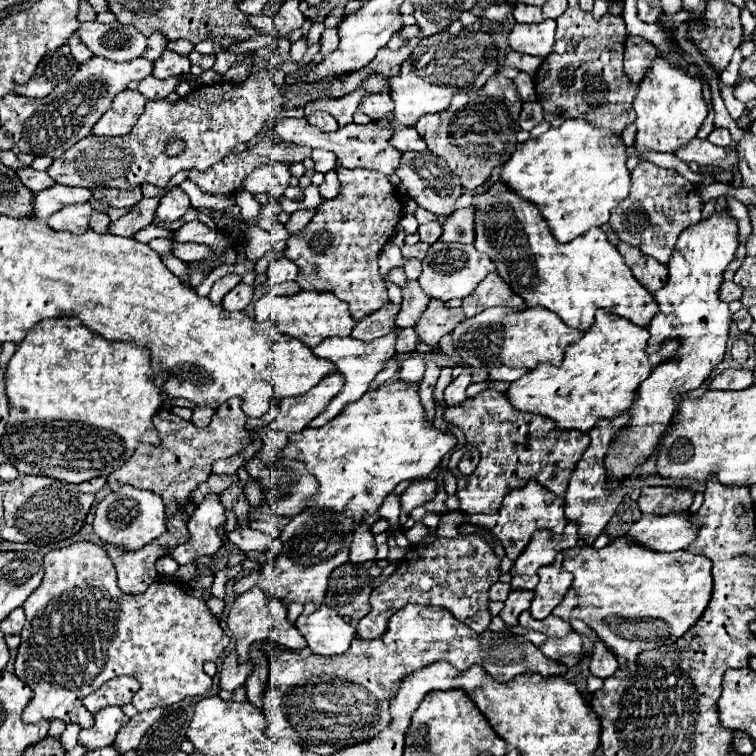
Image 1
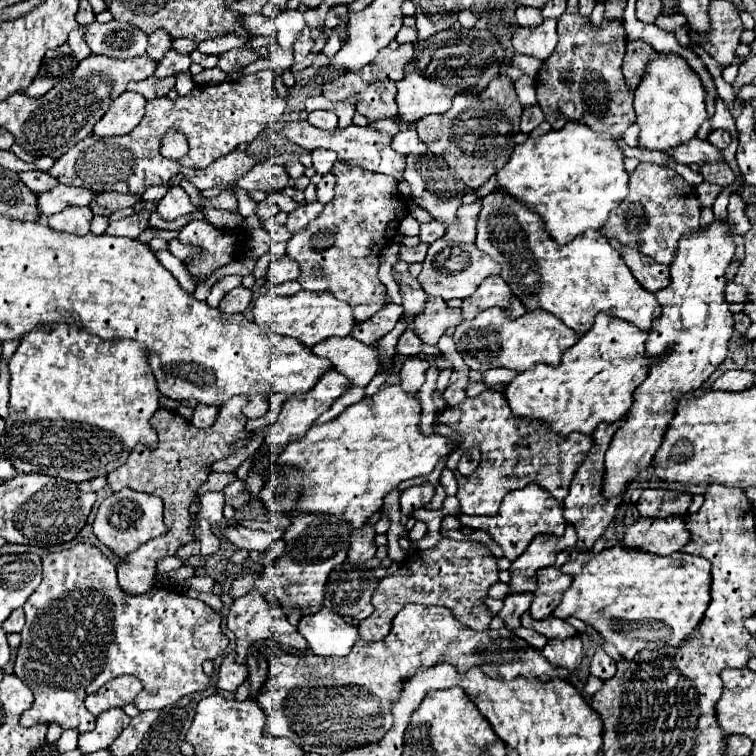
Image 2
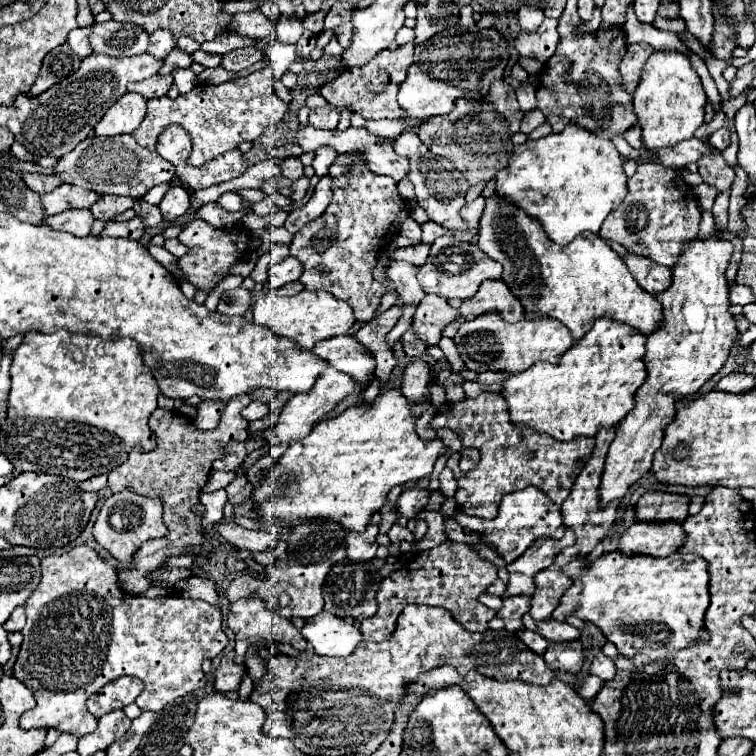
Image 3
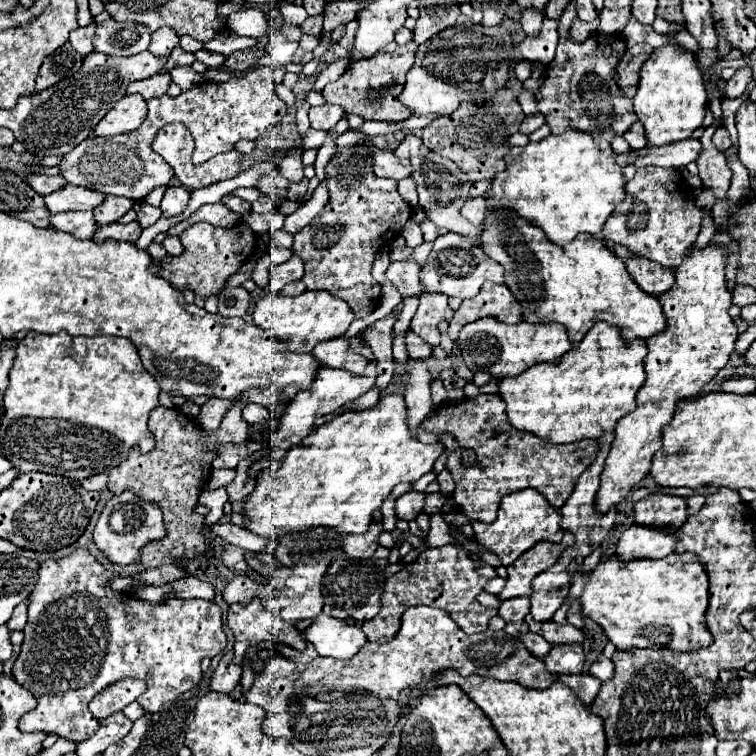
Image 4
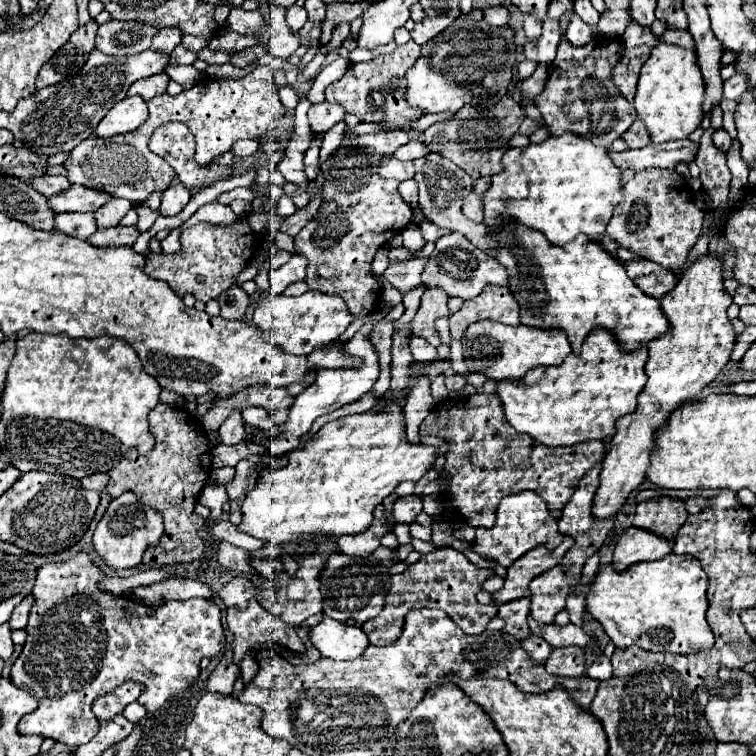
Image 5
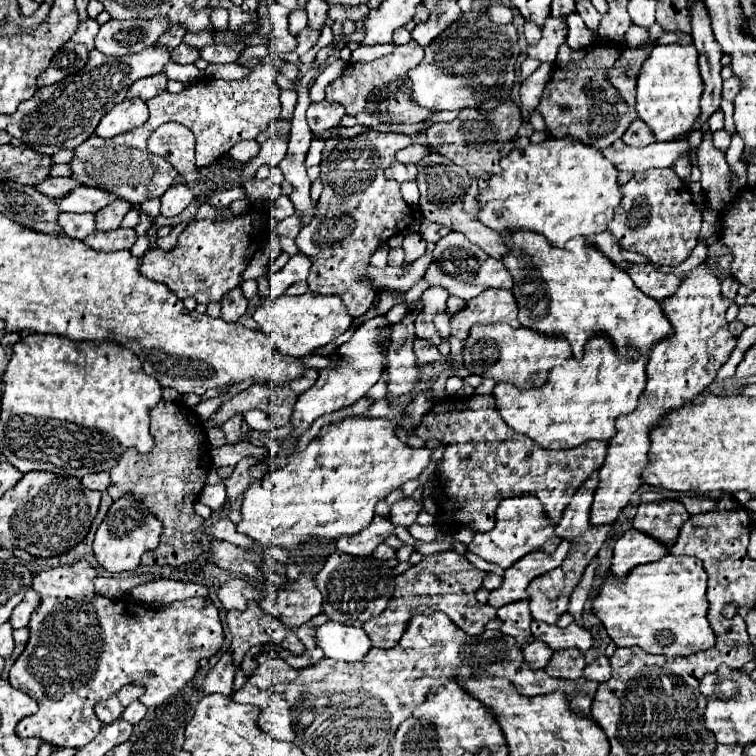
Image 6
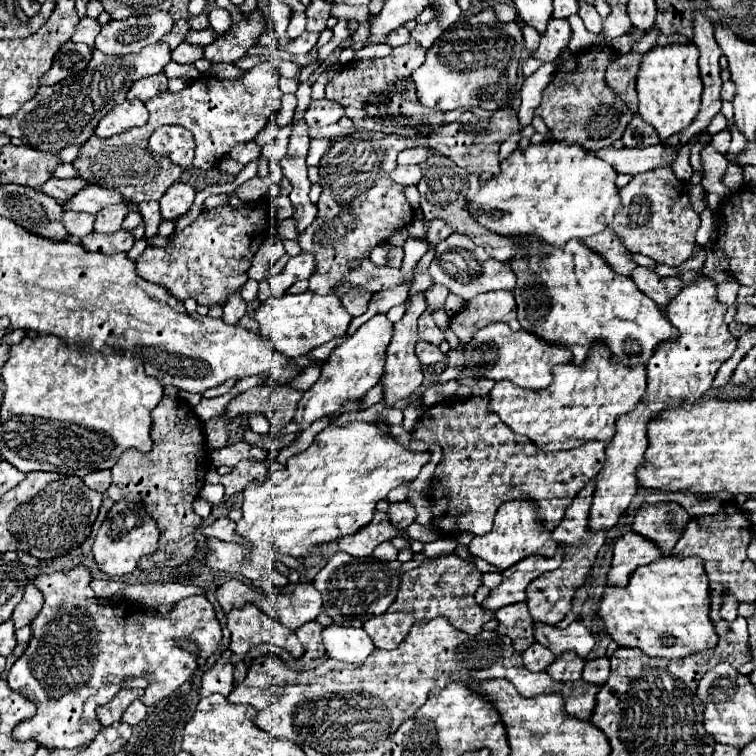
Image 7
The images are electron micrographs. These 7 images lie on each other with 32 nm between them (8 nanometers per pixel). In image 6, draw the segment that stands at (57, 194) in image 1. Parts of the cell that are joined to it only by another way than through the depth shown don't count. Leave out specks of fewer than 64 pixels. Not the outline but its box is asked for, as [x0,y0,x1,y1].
[56,186,118,214]

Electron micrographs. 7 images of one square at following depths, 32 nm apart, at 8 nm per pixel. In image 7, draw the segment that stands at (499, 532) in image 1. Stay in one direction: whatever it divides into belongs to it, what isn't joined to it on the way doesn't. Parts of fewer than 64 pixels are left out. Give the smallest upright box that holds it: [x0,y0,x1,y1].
[468,504,558,570]

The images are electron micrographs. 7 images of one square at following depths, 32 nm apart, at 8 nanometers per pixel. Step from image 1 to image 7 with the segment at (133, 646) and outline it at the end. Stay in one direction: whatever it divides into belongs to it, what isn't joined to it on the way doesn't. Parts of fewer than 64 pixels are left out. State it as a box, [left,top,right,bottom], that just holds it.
[8,566,222,750]

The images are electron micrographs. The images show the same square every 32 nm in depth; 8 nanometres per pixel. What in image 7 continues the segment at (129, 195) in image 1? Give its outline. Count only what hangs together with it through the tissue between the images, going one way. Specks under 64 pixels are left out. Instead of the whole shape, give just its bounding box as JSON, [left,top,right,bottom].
[96,204,128,234]

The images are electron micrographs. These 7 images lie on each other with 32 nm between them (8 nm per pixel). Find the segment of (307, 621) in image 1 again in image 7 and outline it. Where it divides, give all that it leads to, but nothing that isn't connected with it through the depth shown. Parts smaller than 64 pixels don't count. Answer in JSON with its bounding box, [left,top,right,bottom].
[324,624,376,664]

